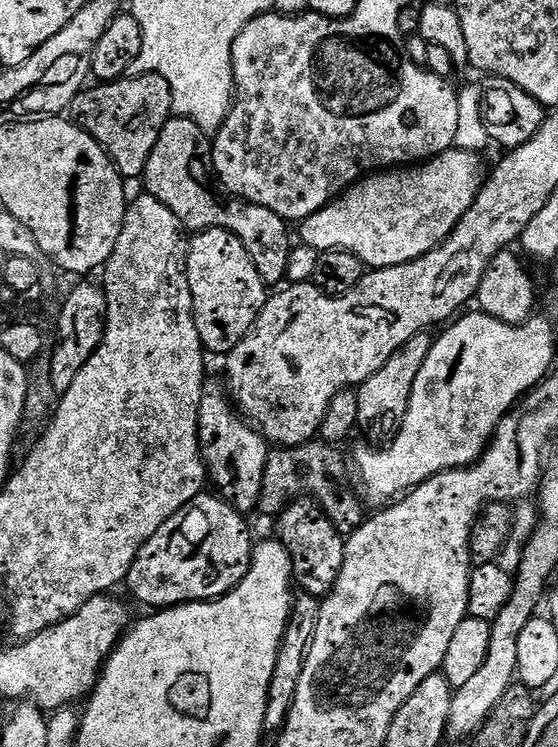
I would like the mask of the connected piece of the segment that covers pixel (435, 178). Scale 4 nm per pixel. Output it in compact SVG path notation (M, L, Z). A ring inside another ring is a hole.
M453 147L423 164L365 175L331 204L299 221L299 239L320 253L338 248L354 254L372 270L422 258L452 233L480 193L486 179L480 159L475 152Z

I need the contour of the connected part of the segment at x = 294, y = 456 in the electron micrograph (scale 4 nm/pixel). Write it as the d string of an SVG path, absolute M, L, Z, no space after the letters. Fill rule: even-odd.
M319 438L307 440L304 444L296 444L293 448L280 446L269 451L266 474L262 478L259 511L276 518L288 507L290 498L311 498L324 509L330 522L334 522L340 533L355 532L366 519L365 505L357 489L355 492L351 482L348 481L350 464L349 461L348 464L344 461L340 451L337 445L325 444Z

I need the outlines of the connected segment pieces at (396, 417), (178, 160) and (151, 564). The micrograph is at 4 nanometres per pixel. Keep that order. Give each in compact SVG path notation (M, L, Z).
M419 332L406 346L394 350L390 354L390 362L378 370L378 374L370 374L366 382L362 382L355 389L358 394L358 418L361 422L372 420L368 432L374 439L383 436L395 437L400 430L400 423L406 418L410 406L410 394L414 390L414 382L418 378L418 370L422 370L422 362L426 362L426 354L430 354L433 337L428 332Z
M176 116L162 126L158 146L150 153L150 162L142 177L143 191L158 198L162 206L170 206L189 233L205 232L211 228L234 234L246 246L246 254L254 262L258 274L269 286L285 283L294 240L288 237L289 221L261 204L252 204L238 196L230 196L220 187L212 170L212 145L209 137L194 122Z
M208 495L196 496L186 506L182 506L182 510L178 510L178 514L166 521L162 530L158 530L158 534L154 534L154 538L142 546L138 558L130 566L126 588L132 591L134 599L149 604L152 607L149 609L163 610L178 604L214 600L237 588L242 578L246 578L252 565L254 547L254 539L248 533L248 524L244 521L247 519L220 499L219 495Z

